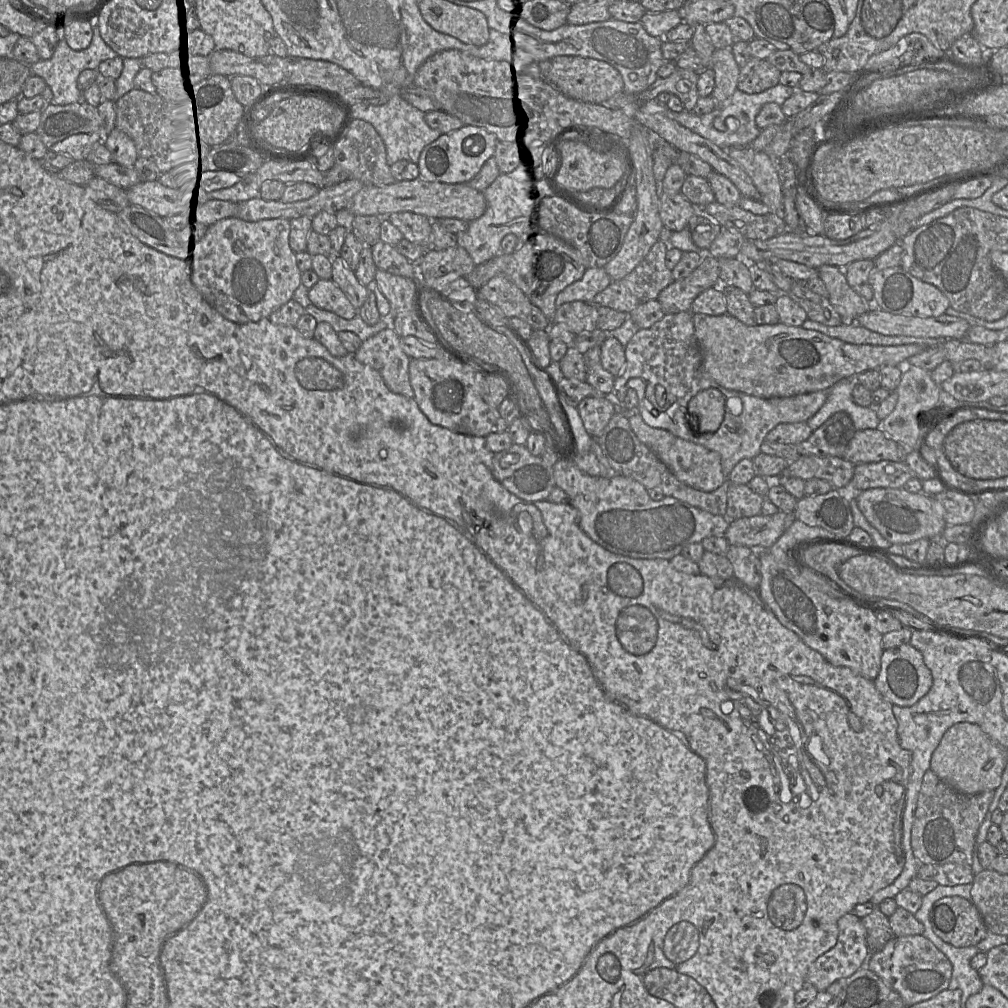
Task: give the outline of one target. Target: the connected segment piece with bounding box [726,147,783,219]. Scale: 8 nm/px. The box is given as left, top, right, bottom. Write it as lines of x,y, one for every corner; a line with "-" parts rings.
731,147
726,150
750,176
761,195
761,201
770,208
771,213
783,219
783,195
775,161
765,152
750,147

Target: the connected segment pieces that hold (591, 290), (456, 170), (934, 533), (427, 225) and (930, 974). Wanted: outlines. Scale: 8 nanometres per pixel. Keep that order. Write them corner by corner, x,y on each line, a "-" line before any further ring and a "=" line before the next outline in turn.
587,268
583,277
567,286
559,297
559,304
573,301
593,303
595,296
607,288
613,280
604,268
=
464,125
457,130
441,134
421,150
417,162
419,177
431,182
468,183
494,155
497,142
494,134
482,127
471,125
=
872,488
857,492
856,501
867,521
890,544
905,545
921,538
938,539
947,526
935,496
923,492
910,493
904,488
=
397,212
387,218
405,239
426,248
431,247
431,221
429,218
410,212
=
923,935
894,936
880,952
870,955
868,969
902,997
905,1007
948,989
952,977
950,960

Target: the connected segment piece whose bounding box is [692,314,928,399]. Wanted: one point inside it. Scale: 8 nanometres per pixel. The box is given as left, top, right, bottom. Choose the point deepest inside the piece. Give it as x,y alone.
766,361

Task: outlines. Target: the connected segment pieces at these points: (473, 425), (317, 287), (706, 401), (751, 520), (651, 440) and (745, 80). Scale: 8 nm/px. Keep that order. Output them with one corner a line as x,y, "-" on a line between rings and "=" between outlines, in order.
451,357
411,359
409,377
414,399
428,420
453,432
486,437
508,430
499,410
484,400
485,377
=
319,279
309,289
308,297
311,304
335,313
342,318
353,319
358,315
358,309
352,305
347,296
332,279
=
713,388
702,390
689,401
687,413
693,430
701,434
714,433
725,416
725,397
=
778,511
773,515
758,514
731,521
724,534
729,545
768,550
795,521
794,512
=
638,411
629,414
629,423
638,439
684,484
700,491
711,492
720,487
727,479
723,474
721,457
717,452
679,438
667,430
647,425
=
751,57
747,64
740,68
737,89
747,93
759,93
776,86
781,72
766,59

